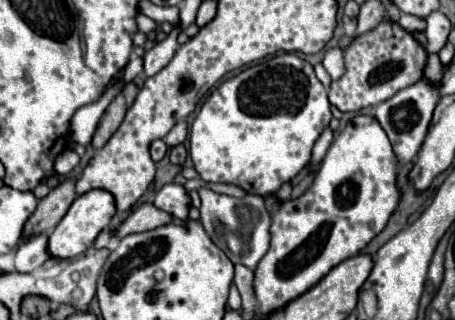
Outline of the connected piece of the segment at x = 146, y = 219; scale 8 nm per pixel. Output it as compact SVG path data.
M145 202L125 220L125 224L121 222L115 228L115 232L119 236L127 236L127 234L135 234L135 232L149 232L153 228L159 228L159 226L165 226L171 222L173 222L173 216L155 208L151 202Z

